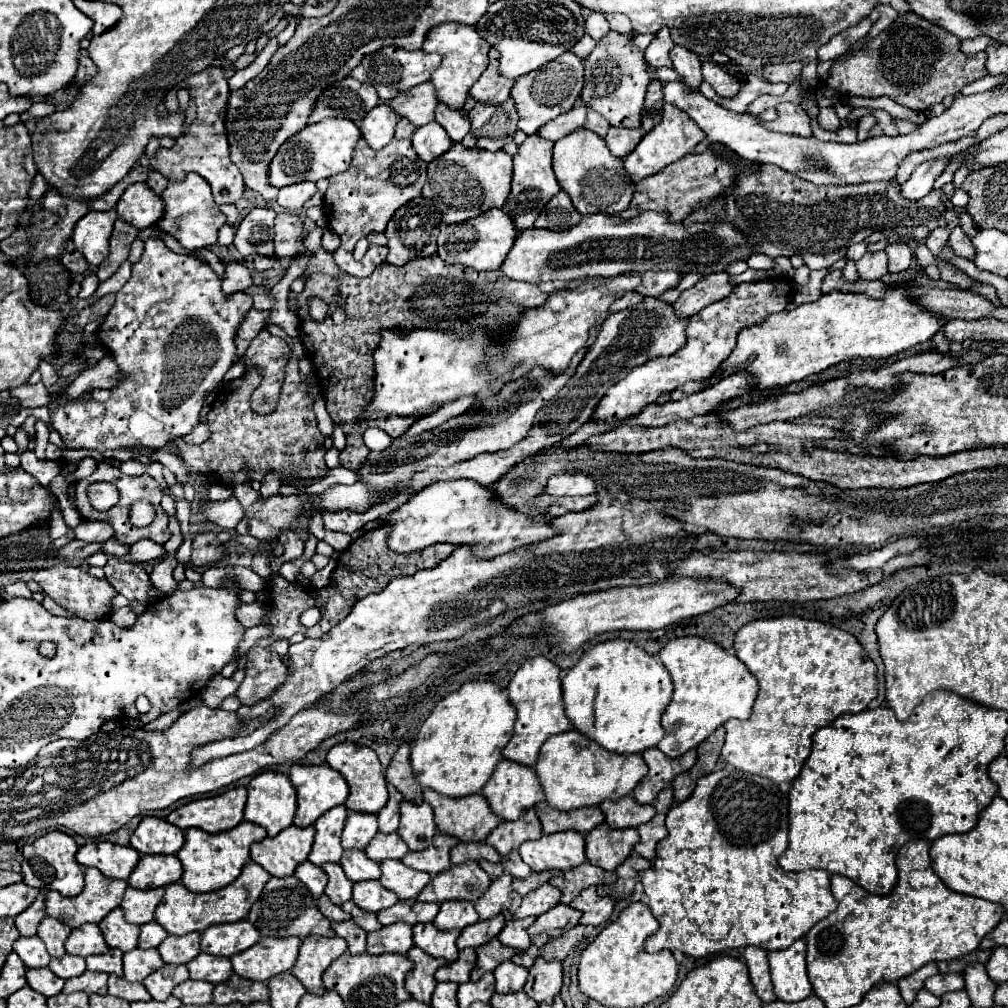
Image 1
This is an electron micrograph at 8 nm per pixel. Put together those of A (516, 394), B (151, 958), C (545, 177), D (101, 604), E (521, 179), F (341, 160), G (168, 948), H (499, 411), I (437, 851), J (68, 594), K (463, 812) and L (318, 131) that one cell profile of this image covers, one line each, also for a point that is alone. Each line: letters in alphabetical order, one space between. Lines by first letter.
A H
B
C E
D J
F L
G
I
K

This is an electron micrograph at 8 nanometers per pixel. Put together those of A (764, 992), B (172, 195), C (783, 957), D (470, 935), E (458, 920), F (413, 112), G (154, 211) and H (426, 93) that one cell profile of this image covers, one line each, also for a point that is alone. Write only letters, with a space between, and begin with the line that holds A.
A
B
C
D
E
F H
G

